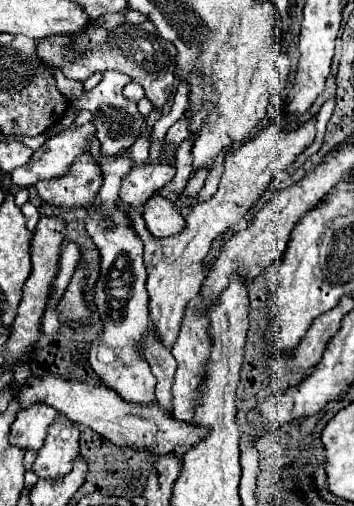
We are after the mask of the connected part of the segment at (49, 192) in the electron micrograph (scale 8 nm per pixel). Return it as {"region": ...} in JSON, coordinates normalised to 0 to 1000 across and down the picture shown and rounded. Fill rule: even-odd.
{"region":[[[220,306],[192,342],[141,358],[107,358],[107,385],[147,405],[175,409],[249,409],[266,401],[288,366],[288,342],[277,322],[254,306]]]}

